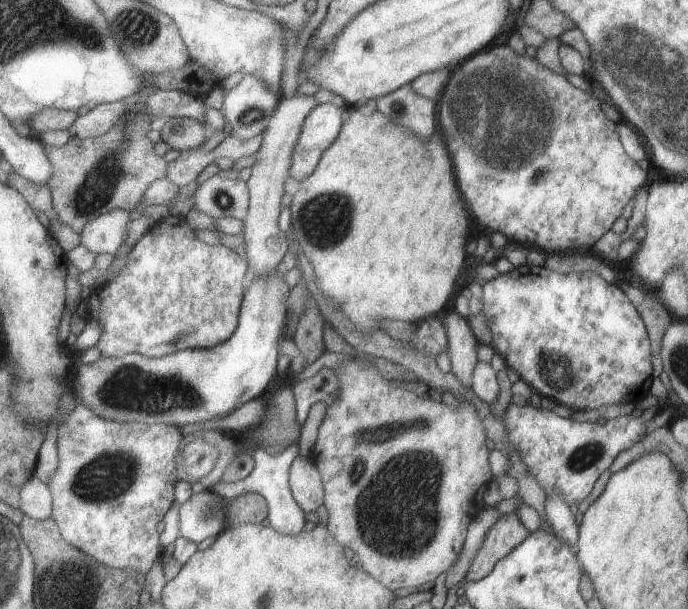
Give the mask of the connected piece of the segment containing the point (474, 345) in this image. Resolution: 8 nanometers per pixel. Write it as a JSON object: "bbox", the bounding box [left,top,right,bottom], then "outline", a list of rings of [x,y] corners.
{"bbox":[442,311,480,387],"outline":[[[457,311],[446,312],[442,317],[447,334],[448,351],[451,357],[452,374],[466,387],[470,382],[478,361],[480,342],[473,333],[467,318]]]}

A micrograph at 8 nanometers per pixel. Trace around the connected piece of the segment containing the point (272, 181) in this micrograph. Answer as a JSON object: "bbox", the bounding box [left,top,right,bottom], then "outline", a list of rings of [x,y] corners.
{"bbox":[243,93,318,276],"outline":[[[299,93],[289,100],[282,97],[279,99],[278,106],[274,114],[272,114],[272,118],[268,121],[267,129],[262,132],[264,140],[262,140],[260,150],[255,152],[256,162],[254,162],[254,165],[251,167],[251,177],[247,181],[249,188],[249,207],[247,217],[243,221],[243,236],[246,240],[245,258],[251,264],[254,264],[253,271],[251,271],[251,267],[249,267],[250,275],[266,276],[266,274],[272,274],[282,263],[284,254],[290,249],[287,233],[282,232],[282,230],[278,228],[278,216],[280,216],[280,211],[282,210],[284,190],[288,187],[288,183],[290,182],[290,160],[292,160],[292,154],[295,152],[295,145],[298,143],[302,125],[306,117],[316,106],[318,106],[318,103],[314,95],[307,93]]]}

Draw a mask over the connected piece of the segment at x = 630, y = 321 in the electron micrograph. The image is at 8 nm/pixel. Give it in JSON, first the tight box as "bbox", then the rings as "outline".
{"bbox":[482,265,652,412],"outline":[[[524,265],[515,267],[508,273],[503,273],[496,278],[487,280],[482,286],[482,314],[488,320],[488,326],[492,330],[491,346],[501,355],[507,366],[515,370],[520,378],[525,381],[533,391],[548,397],[557,404],[564,404],[574,411],[589,411],[600,406],[607,406],[613,412],[618,410],[627,410],[632,405],[644,400],[650,394],[650,385],[652,384],[652,350],[650,348],[650,338],[646,331],[643,317],[638,314],[638,310],[632,306],[632,302],[628,300],[628,296],[616,286],[606,282],[602,276],[598,276],[596,272],[581,272],[558,274],[553,270],[548,270],[545,266]]]}

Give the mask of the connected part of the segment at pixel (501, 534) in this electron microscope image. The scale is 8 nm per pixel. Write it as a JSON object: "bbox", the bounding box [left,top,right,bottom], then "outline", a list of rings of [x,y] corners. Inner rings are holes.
{"bbox":[465,513,531,580],"outline":[[[514,513],[501,515],[496,524],[484,531],[482,546],[478,548],[478,554],[474,556],[465,579],[482,580],[488,576],[501,558],[510,554],[531,532],[518,520]]]}

